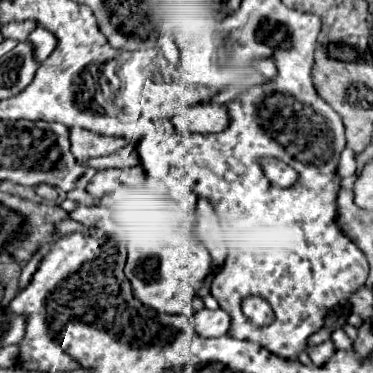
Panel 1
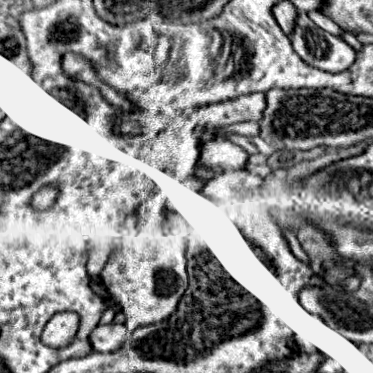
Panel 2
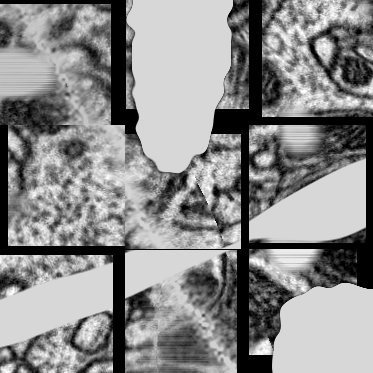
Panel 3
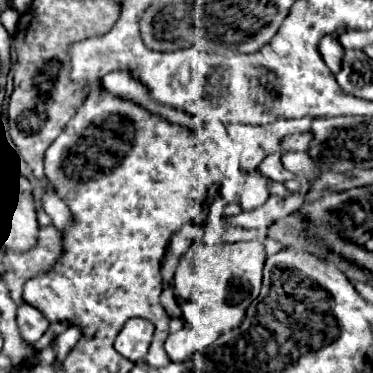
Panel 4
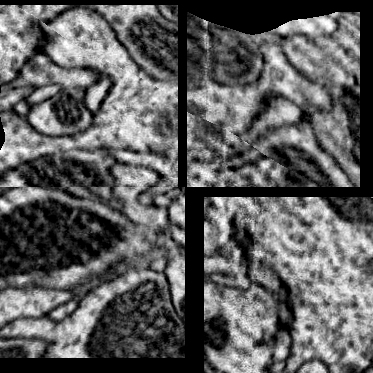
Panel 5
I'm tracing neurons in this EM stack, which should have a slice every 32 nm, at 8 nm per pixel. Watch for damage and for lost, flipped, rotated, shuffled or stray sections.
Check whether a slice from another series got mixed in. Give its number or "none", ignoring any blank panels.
none

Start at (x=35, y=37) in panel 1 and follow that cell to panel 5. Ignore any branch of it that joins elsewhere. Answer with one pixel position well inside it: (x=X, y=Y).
(x=94, y=96)

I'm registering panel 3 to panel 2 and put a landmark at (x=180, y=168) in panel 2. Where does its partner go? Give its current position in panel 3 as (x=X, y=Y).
(x=189, y=181)

